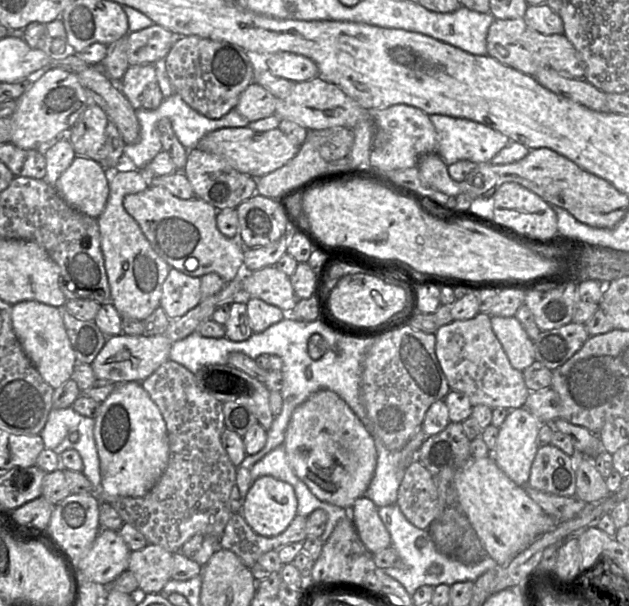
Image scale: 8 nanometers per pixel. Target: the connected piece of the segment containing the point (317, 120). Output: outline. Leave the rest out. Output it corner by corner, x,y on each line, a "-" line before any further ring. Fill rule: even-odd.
319,77
297,82
290,94
277,100
276,113
280,119
298,123
308,131
325,130
333,127
353,129
360,121
369,117
369,111
347,96
338,86

